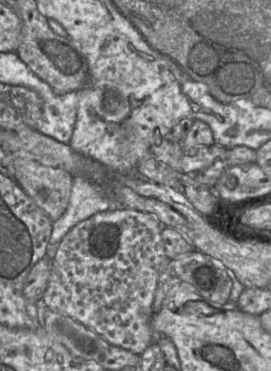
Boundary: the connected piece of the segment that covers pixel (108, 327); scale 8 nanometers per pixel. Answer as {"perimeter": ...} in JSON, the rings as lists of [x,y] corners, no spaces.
{"perimeter":[[[121,206],[97,213],[76,224],[59,243],[42,302],[70,316],[114,346],[142,354],[155,340],[151,327],[153,302],[161,273],[171,260],[161,237],[163,224],[153,215]]]}

